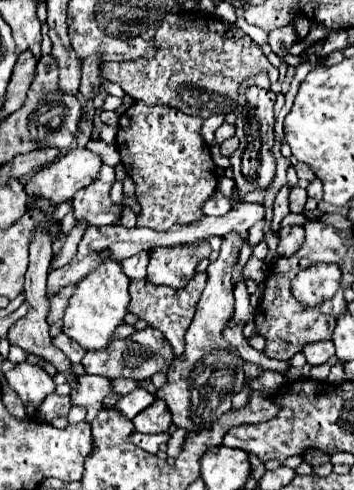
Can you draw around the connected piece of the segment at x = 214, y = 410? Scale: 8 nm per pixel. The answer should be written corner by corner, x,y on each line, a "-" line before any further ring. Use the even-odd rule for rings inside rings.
226,235
222,239
220,255
208,267
208,285
202,293
202,299
196,307
196,315
192,325
186,331
186,351
182,359
174,359
168,373
166,383
156,391
156,399
164,399
172,421
186,431
204,431
208,429
222,413
232,407
232,397
244,387
244,371
240,353
222,337
226,319
234,311
234,295
230,283
230,269
236,261
236,253
242,247
242,239
238,235

